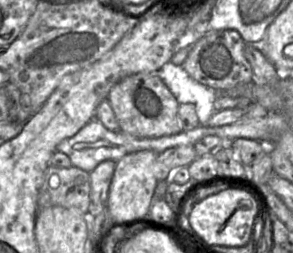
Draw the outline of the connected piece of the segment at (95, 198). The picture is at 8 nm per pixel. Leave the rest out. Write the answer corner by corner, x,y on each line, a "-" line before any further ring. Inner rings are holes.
106,160
90,172
90,207
88,218
95,217
105,207
116,162

